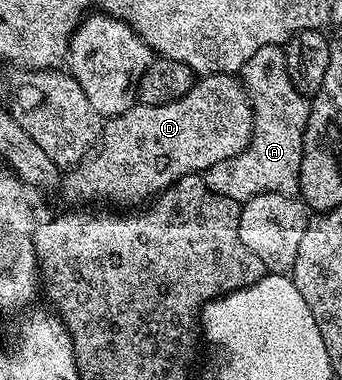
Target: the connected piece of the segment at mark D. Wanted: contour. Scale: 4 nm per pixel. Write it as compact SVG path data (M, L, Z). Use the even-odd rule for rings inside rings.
M233 74L228 75L203 75L194 84L184 97L180 97L176 101L172 101L168 105L148 105L147 103L129 107L124 113L109 116L105 120L104 126L101 128L100 146L89 157L82 160L77 166L69 168L64 175L64 183L67 183L66 191L74 199L95 199L98 205L118 205L114 203L138 203L134 205L142 205L147 201L153 200L155 197L168 190L173 183L182 175L196 175L206 172L212 165L216 165L225 159L239 155L243 149L250 143L250 134L254 128L254 114L250 108L250 99L246 95L246 88Z

